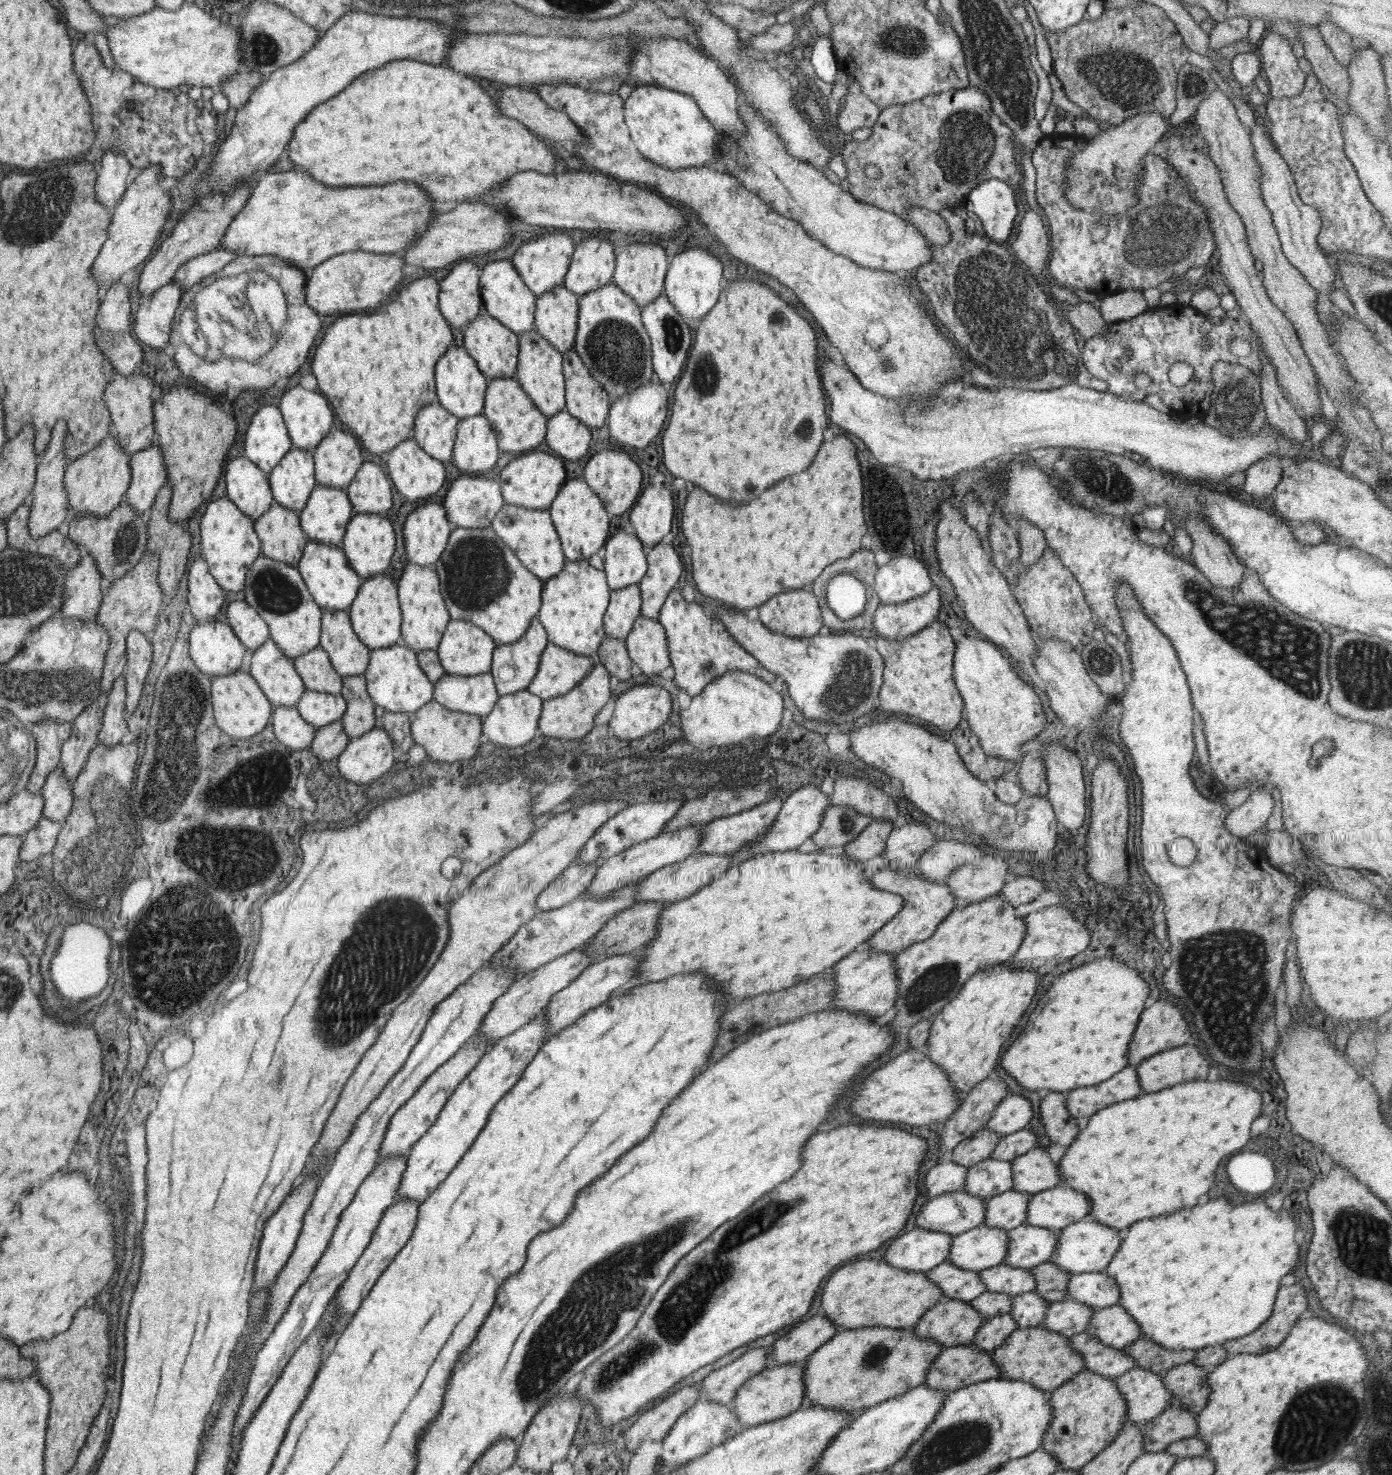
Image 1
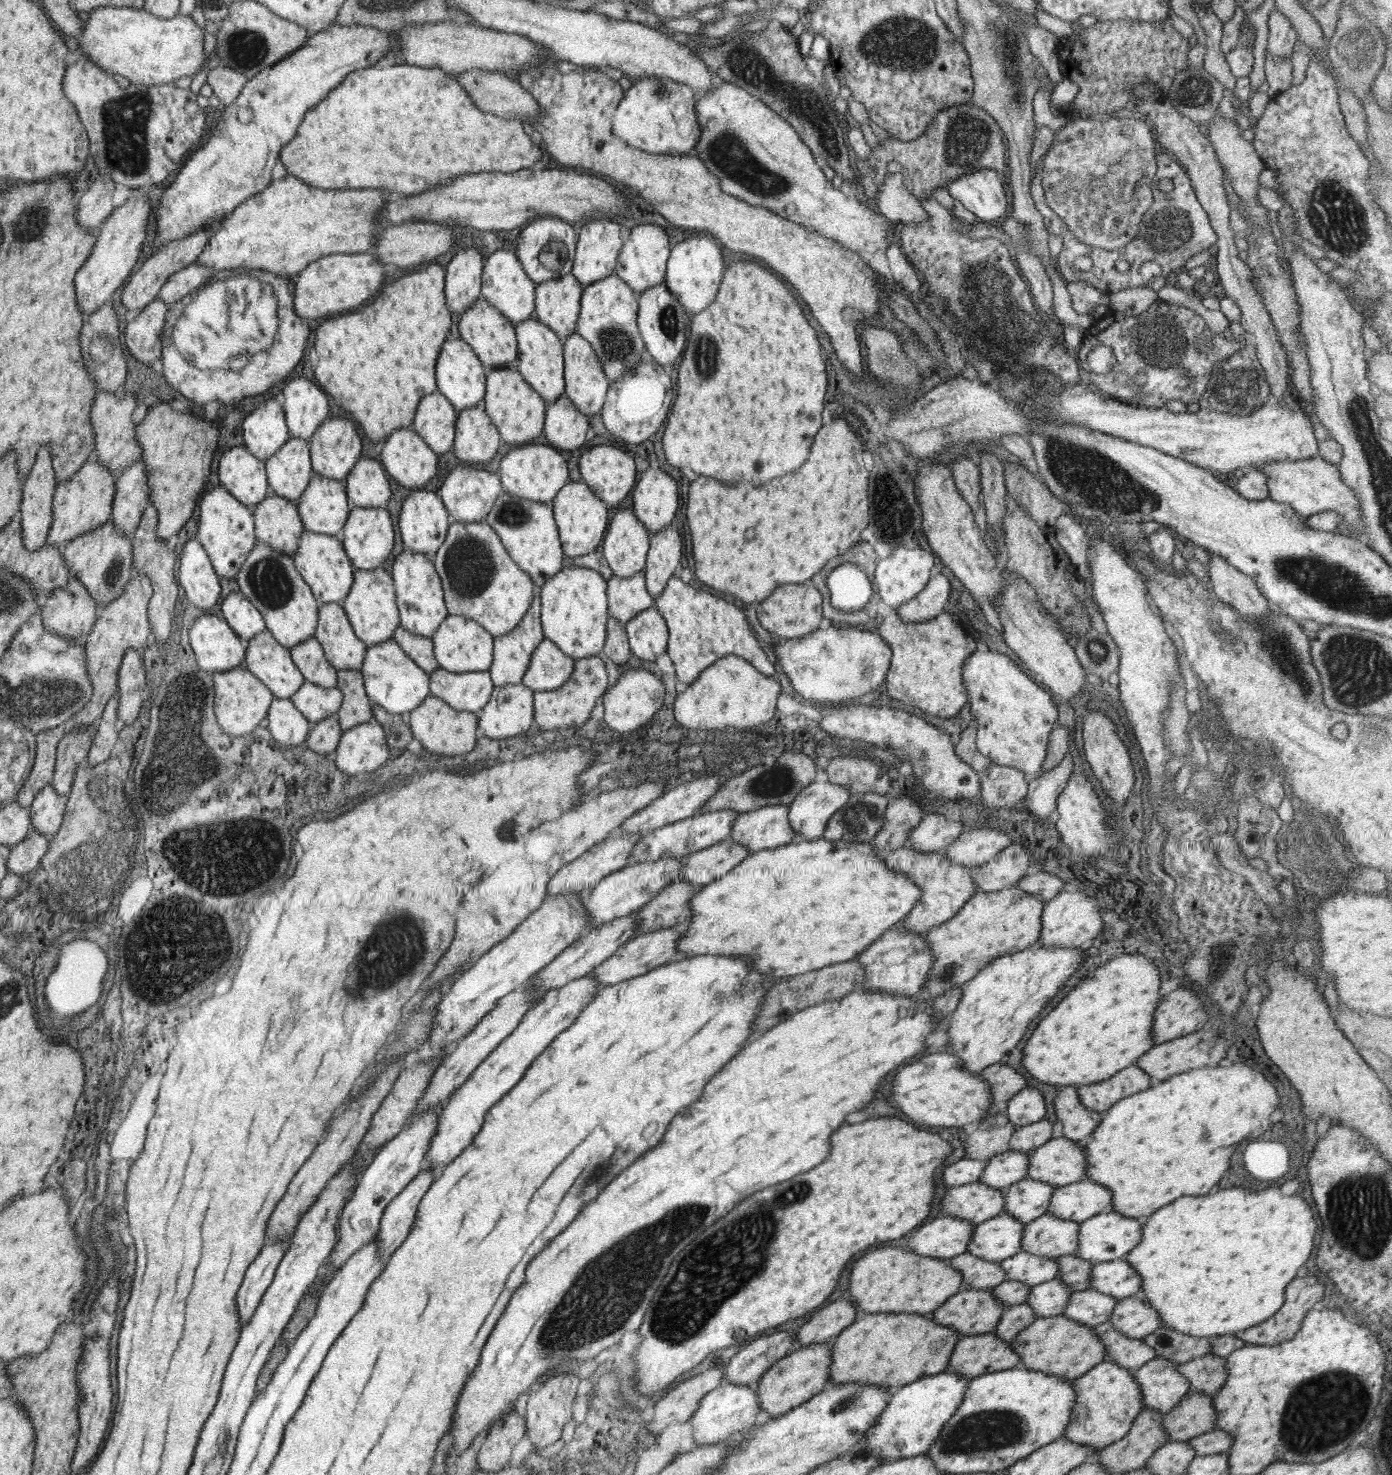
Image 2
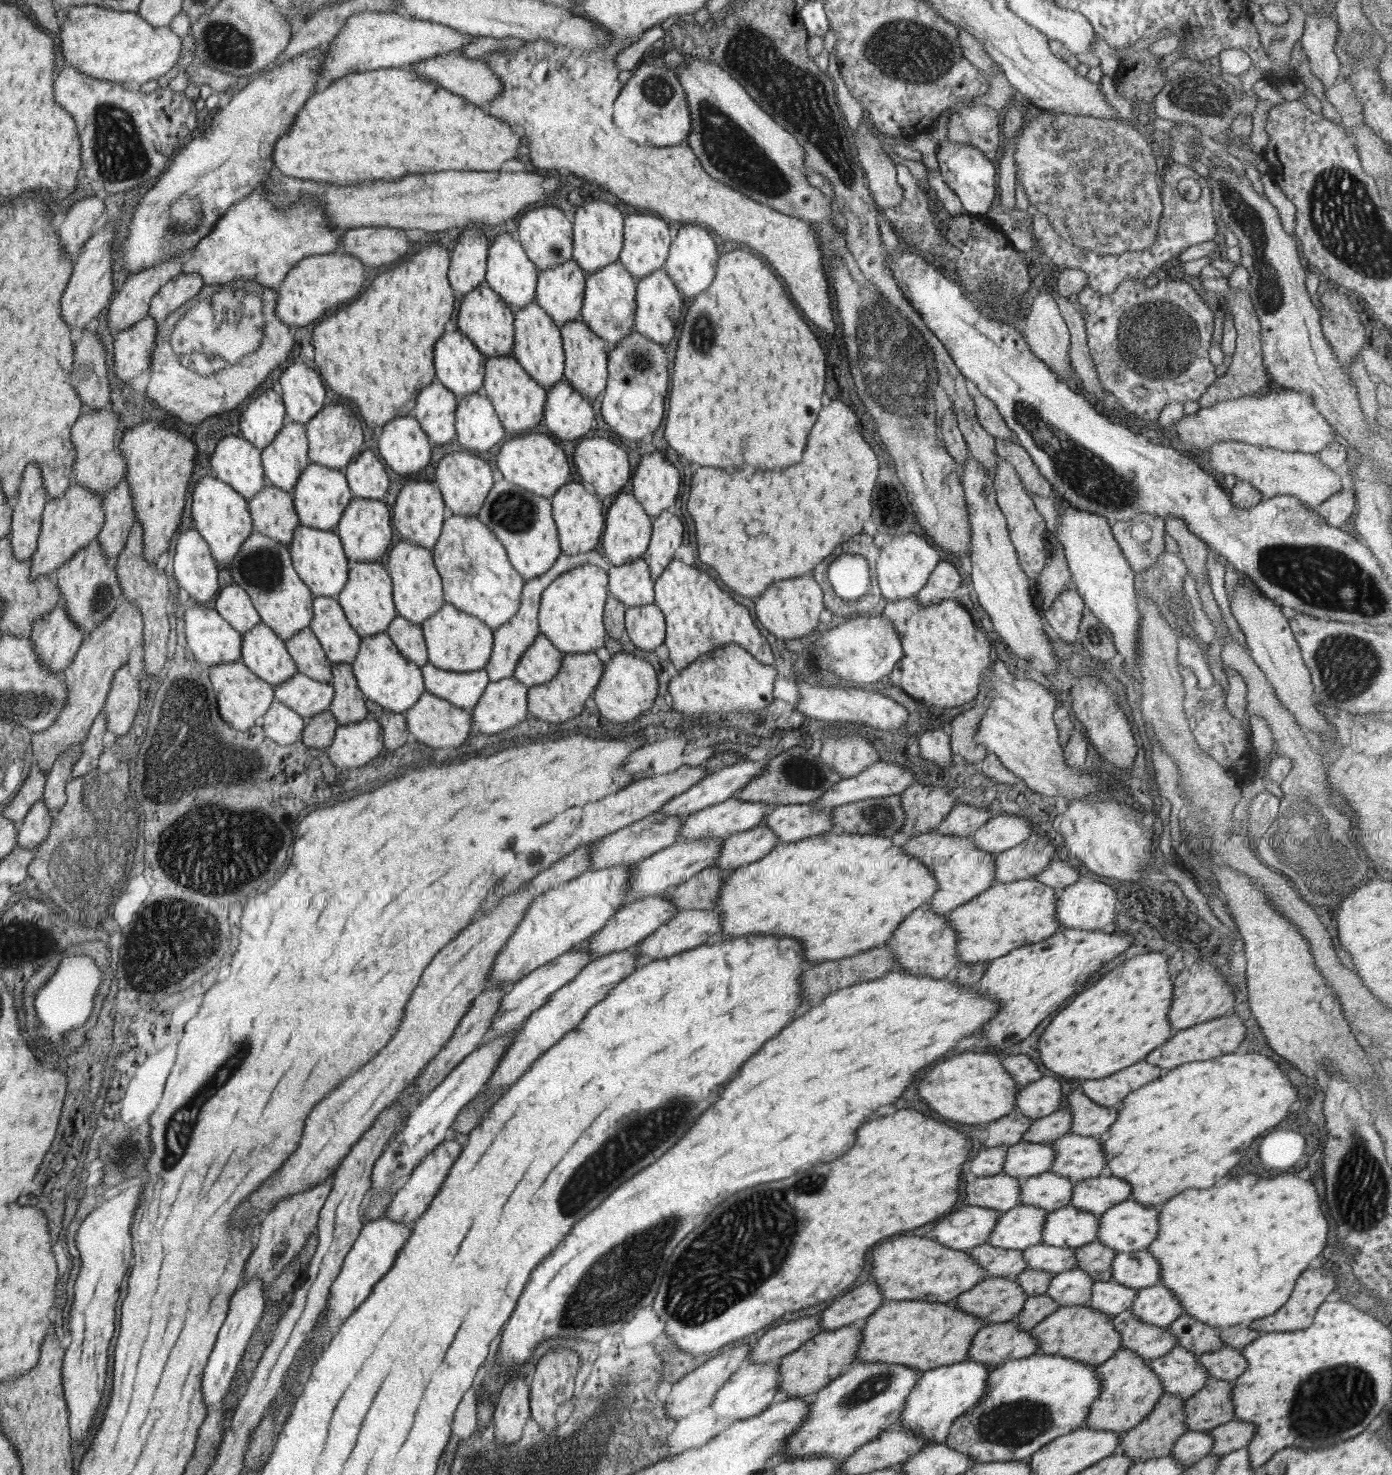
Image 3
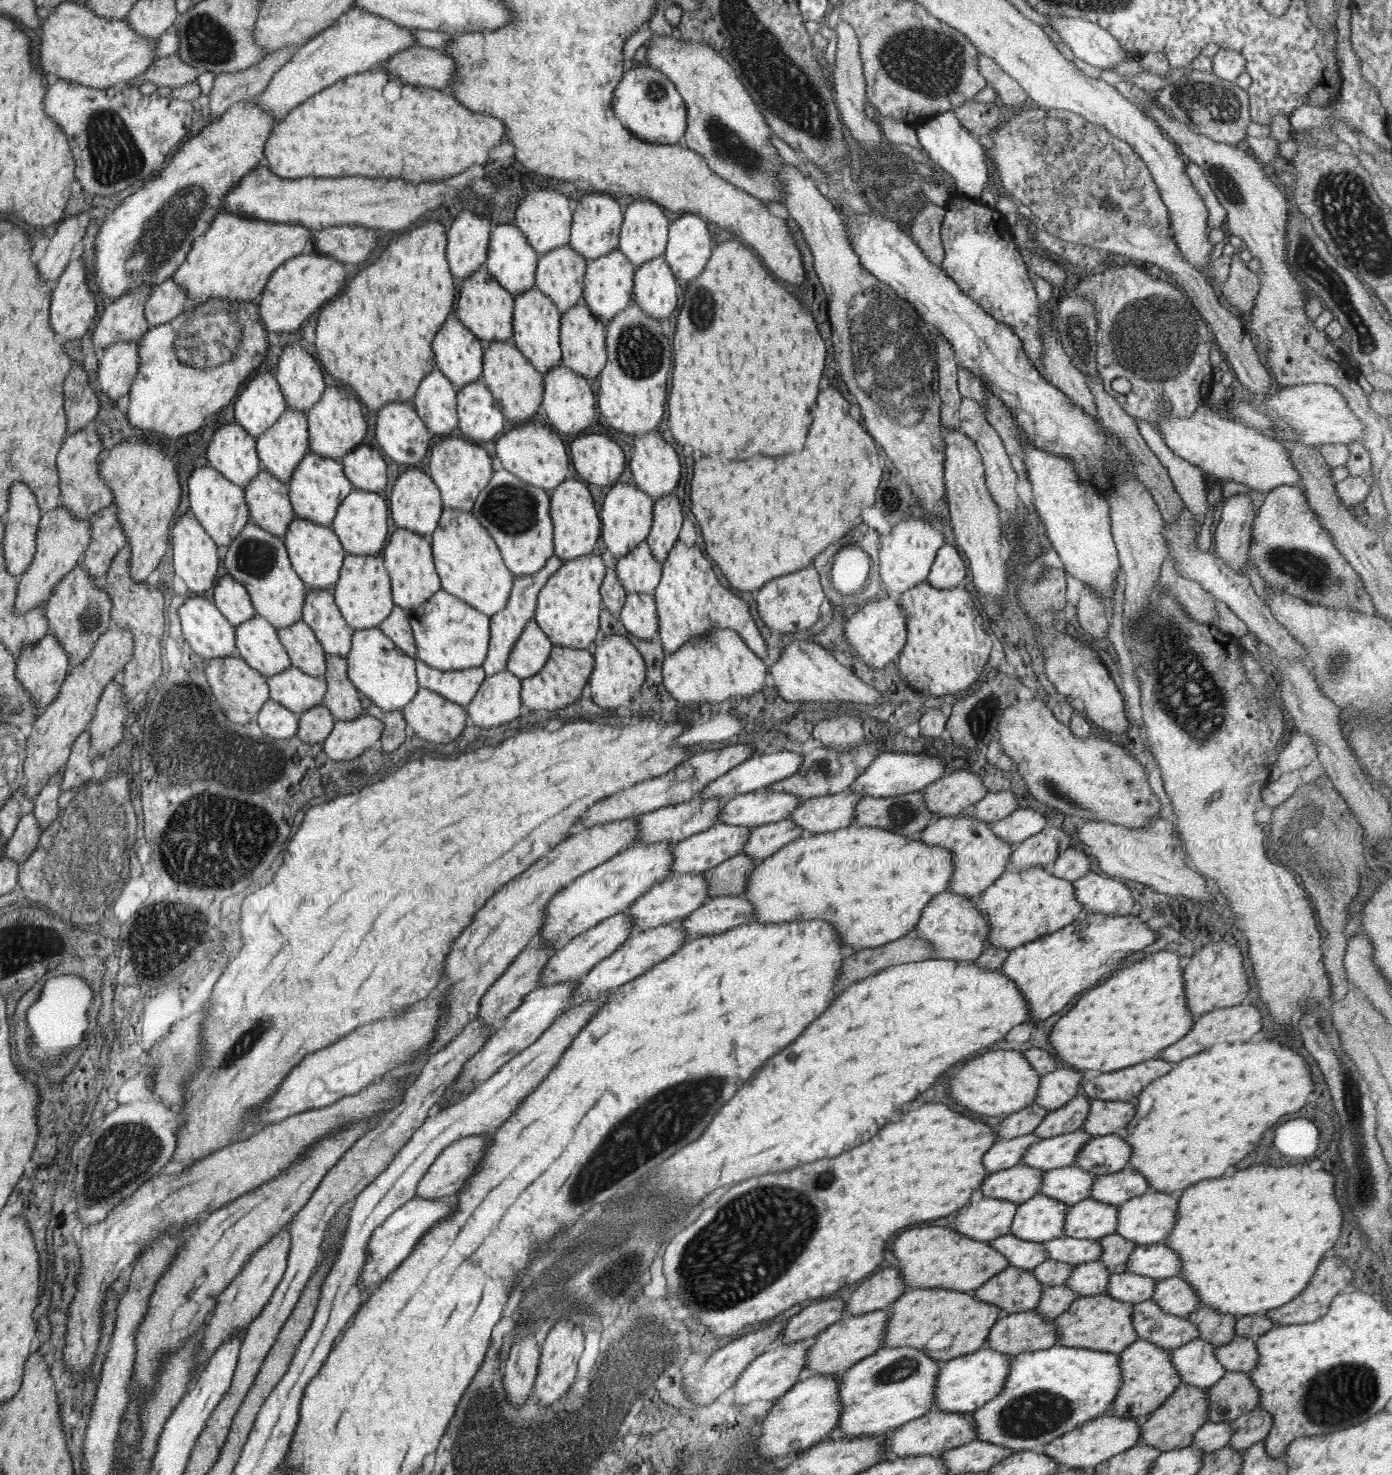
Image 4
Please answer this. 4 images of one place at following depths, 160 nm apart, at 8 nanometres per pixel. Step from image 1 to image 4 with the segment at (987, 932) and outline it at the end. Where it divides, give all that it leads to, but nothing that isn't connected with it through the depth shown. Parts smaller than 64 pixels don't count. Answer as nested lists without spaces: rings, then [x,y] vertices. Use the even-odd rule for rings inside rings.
[[[1035,866],[1012,872],[1005,870],[982,893],[973,898],[977,911],[989,925],[987,944],[1011,951],[1040,936],[1052,934],[1076,920],[1083,913],[1080,902],[1074,899],[1071,882],[1057,878],[1047,867]]]

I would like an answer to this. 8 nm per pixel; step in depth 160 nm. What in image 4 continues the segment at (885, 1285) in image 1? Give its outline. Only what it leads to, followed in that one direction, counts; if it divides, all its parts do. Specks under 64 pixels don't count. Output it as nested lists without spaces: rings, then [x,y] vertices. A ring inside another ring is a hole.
[[[913,1226],[901,1232],[891,1244],[896,1269],[909,1289],[944,1288],[961,1292],[973,1291],[992,1276],[1007,1268],[1005,1257],[986,1242],[977,1242],[952,1230],[948,1226]]]

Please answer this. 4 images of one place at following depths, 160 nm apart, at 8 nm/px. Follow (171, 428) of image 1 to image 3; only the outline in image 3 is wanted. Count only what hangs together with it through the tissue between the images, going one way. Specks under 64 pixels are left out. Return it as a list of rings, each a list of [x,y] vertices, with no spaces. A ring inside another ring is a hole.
[[[147,420],[125,431],[119,441],[120,454],[127,464],[125,481],[128,482],[131,506],[142,526],[142,555],[149,564],[167,546],[181,522],[185,506],[185,492],[193,472],[195,444],[185,440],[177,430],[171,430],[157,420]]]

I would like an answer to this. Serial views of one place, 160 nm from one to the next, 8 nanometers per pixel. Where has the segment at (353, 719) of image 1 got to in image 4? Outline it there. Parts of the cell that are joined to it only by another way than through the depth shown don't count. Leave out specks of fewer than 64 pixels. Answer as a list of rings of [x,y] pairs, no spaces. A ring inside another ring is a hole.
[[[324,653],[327,668],[323,674],[327,682],[327,692],[320,705],[327,708],[335,720],[353,720],[359,717],[359,694],[351,686],[347,675],[347,662],[335,654]]]

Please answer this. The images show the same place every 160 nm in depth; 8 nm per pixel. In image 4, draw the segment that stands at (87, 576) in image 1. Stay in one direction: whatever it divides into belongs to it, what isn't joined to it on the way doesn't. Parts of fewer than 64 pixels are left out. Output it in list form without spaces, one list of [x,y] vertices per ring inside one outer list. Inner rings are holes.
[[[47,632],[35,645],[23,648],[16,659],[16,679],[20,685],[32,696],[34,705],[37,706],[35,719],[43,712],[43,708],[51,705],[59,692],[59,684],[63,682],[63,676],[67,672],[68,654],[60,645],[60,642]]]

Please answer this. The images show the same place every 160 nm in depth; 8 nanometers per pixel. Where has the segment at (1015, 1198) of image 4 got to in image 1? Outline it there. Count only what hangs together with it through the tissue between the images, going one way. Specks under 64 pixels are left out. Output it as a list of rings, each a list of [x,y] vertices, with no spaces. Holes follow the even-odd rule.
[[[964,1189],[959,1191],[951,1191],[929,1198],[925,1205],[923,1205],[915,1217],[915,1228],[927,1229],[931,1232],[939,1232],[955,1237],[956,1235],[967,1232],[982,1224],[984,1217],[984,1200],[973,1194],[967,1194]]]

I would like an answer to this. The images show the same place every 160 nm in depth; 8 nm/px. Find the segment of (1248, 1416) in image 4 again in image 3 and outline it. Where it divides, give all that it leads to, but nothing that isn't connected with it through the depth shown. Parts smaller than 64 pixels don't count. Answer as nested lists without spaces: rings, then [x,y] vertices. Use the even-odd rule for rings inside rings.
[[[1231,1420],[1209,1431],[1212,1445],[1209,1455],[1225,1455],[1235,1449],[1246,1447],[1255,1436],[1255,1427],[1251,1423]]]

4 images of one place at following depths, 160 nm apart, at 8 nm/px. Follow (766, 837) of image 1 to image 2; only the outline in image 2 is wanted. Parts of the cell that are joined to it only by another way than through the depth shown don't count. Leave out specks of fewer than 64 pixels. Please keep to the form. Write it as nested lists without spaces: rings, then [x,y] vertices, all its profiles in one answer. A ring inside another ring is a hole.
[[[811,781],[796,794],[787,809],[787,818],[795,834],[795,841],[820,838],[831,815],[850,796],[851,792],[844,786]]]

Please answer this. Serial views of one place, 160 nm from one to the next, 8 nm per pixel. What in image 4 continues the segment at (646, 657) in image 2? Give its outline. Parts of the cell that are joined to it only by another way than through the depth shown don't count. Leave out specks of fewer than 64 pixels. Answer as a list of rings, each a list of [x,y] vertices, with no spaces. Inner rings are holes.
[[[627,591],[619,620],[629,634],[641,640],[650,639],[658,631],[654,596],[651,593]]]

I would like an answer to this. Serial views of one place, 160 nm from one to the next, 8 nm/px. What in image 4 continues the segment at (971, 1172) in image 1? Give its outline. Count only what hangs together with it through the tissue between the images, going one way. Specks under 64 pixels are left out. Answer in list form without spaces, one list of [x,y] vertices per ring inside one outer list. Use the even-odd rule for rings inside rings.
[[[1078,1129],[1075,1132],[1039,1139],[1027,1146],[1018,1164],[1045,1171],[1073,1165],[1077,1151],[1091,1137],[1093,1136]]]

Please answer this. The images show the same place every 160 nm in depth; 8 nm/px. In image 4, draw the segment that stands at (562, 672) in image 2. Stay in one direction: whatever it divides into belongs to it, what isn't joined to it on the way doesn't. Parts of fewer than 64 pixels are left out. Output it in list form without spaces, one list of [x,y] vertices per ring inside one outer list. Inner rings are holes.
[[[530,620],[509,653],[506,670],[517,678],[532,677],[544,668],[551,656],[552,645],[537,623]]]

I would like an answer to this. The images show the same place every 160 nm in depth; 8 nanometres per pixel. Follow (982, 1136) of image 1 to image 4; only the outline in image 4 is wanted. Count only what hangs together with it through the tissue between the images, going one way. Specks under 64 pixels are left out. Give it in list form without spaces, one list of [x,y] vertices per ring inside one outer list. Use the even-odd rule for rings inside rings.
[[[1034,1103],[1029,1104],[1017,1112],[1002,1117],[997,1126],[997,1132],[994,1133],[999,1140],[1025,1136],[1033,1132],[1047,1113],[1046,1108]]]

